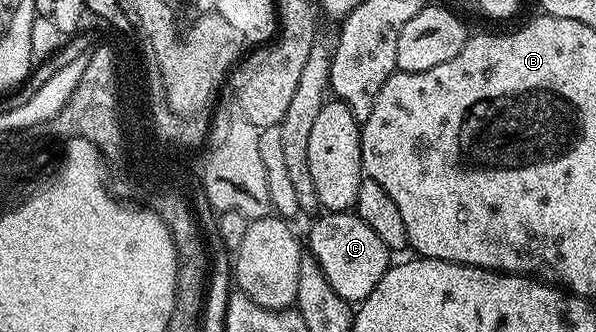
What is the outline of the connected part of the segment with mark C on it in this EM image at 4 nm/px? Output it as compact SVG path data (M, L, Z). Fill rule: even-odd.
M324 212L320 216L321 218L308 230L308 242L306 238L307 249L308 246L312 249L309 250L310 257L322 268L326 280L330 280L330 288L334 288L334 292L338 292L342 300L350 304L359 304L366 296L370 296L370 292L374 292L374 288L378 288L378 280L382 280L382 276L388 271L388 246L382 244L382 240L378 240L378 235L370 229L370 224L366 224L354 212Z

